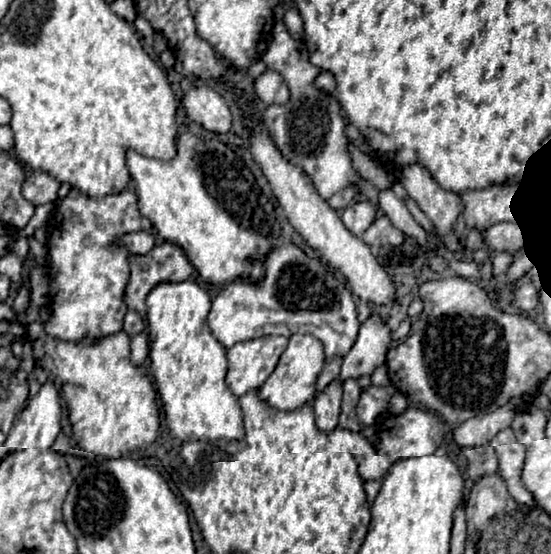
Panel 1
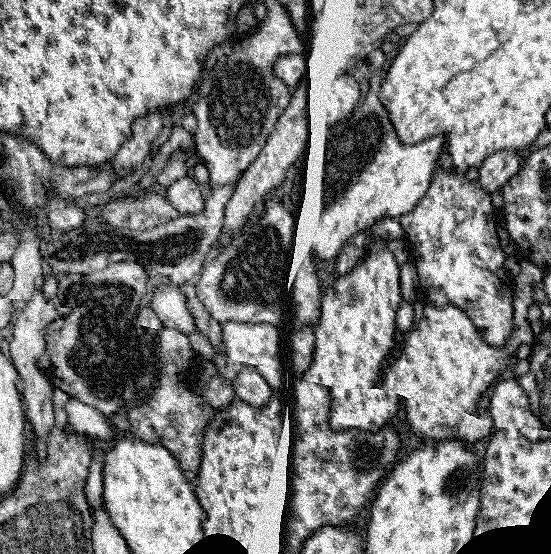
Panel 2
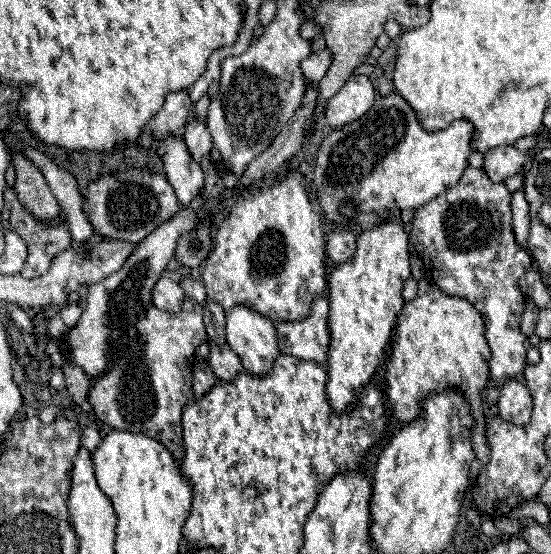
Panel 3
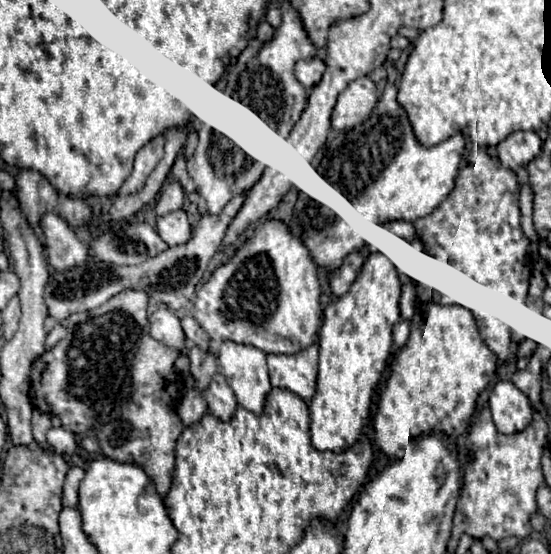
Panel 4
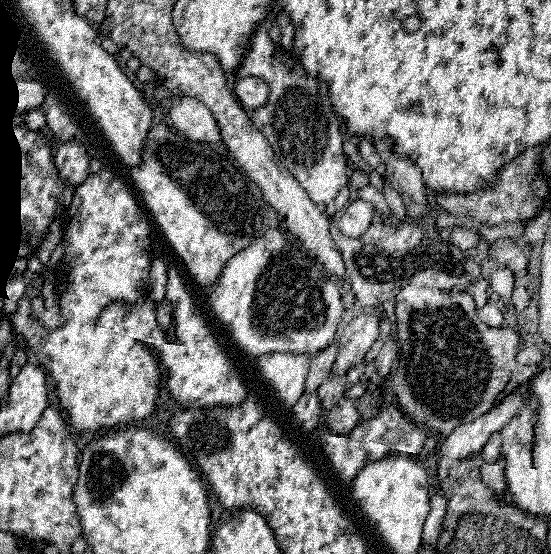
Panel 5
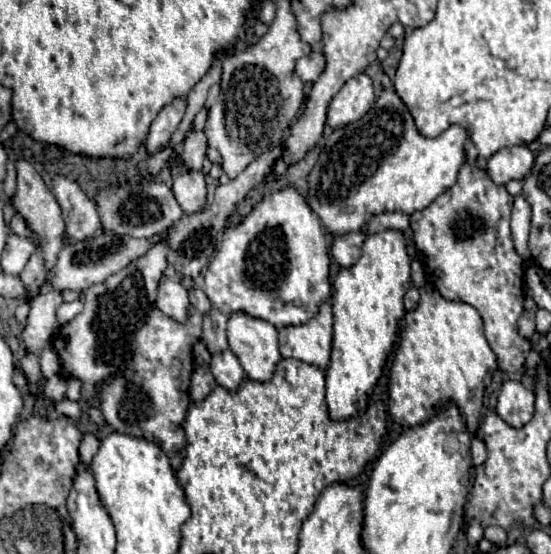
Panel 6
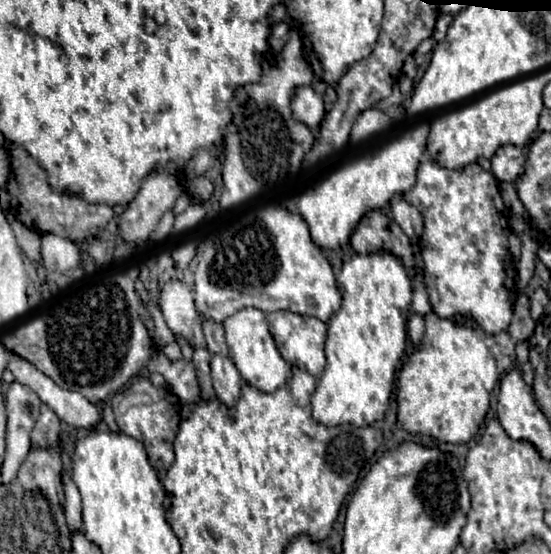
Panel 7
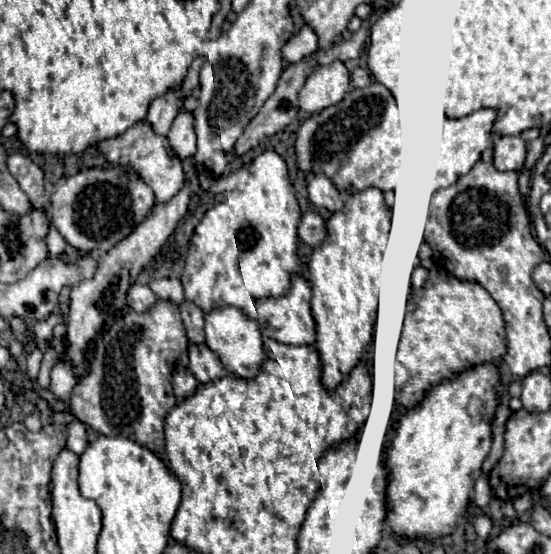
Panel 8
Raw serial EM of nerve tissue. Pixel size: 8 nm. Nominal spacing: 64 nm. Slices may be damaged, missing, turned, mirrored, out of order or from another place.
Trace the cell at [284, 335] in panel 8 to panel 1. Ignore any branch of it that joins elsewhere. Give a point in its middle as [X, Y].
[250, 364]

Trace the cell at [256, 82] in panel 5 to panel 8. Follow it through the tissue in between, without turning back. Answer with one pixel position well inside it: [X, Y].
[304, 43]

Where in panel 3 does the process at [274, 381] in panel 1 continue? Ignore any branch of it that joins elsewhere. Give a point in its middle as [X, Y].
[254, 338]

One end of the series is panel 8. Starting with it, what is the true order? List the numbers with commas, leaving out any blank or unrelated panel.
8, 3, 6, 4, 2, 5, 7, 1

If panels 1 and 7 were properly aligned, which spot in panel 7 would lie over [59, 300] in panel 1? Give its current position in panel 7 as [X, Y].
[499, 292]

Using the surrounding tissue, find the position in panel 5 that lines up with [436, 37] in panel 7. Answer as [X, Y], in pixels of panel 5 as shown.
[108, 45]

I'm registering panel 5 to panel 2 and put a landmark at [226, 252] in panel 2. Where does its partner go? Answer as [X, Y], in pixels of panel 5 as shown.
[321, 269]

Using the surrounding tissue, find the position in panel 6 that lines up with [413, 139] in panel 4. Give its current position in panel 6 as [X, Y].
[411, 134]

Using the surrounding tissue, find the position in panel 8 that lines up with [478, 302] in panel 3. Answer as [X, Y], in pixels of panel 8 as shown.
[495, 294]

